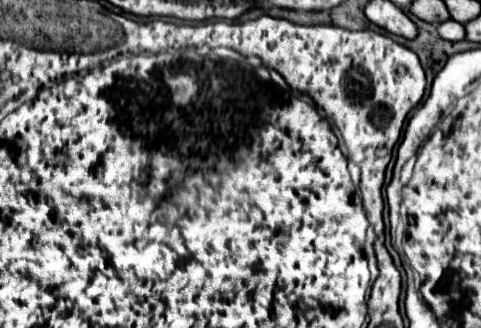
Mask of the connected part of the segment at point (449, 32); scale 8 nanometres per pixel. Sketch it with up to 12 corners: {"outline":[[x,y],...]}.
{"outline":[[453,21],[437,27],[439,35],[447,41],[463,41],[465,25]]}

